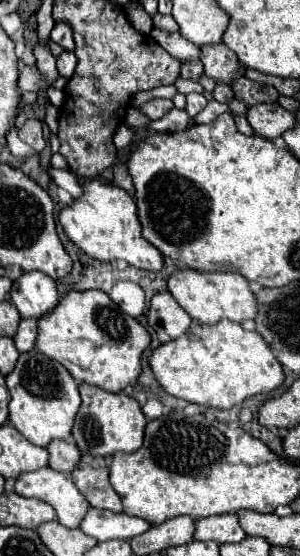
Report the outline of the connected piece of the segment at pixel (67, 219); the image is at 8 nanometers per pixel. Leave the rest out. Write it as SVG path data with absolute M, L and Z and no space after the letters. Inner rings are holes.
M87 179L81 187L83 195L59 211L59 223L63 225L67 237L83 253L89 253L89 257L97 257L99 261L125 261L137 269L159 271L163 267L163 255L139 235L141 223L137 219L133 197L125 189L101 179Z

